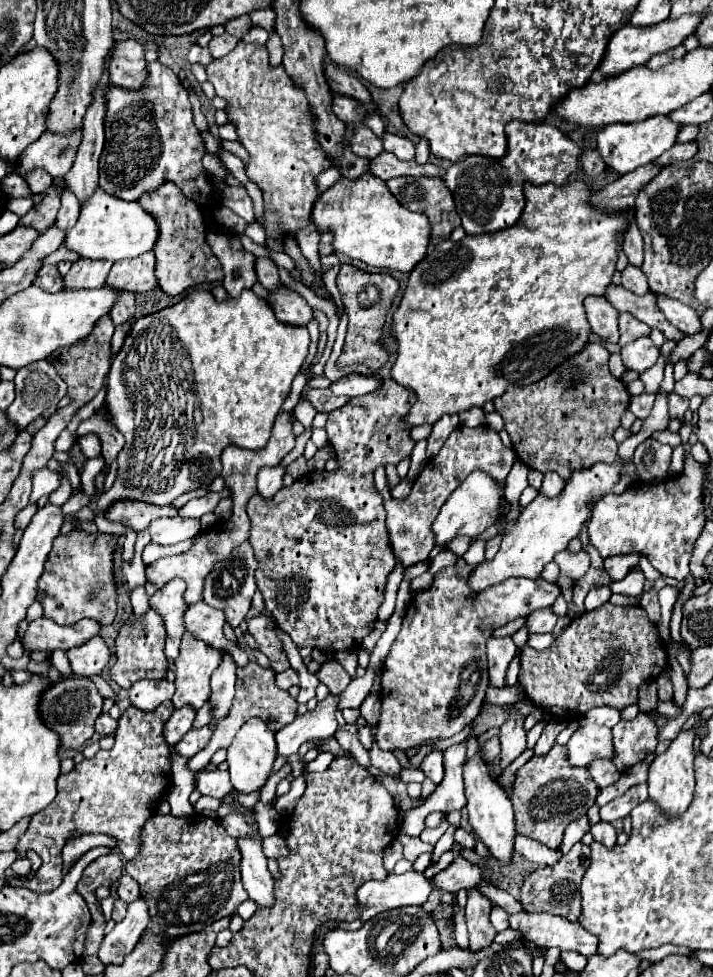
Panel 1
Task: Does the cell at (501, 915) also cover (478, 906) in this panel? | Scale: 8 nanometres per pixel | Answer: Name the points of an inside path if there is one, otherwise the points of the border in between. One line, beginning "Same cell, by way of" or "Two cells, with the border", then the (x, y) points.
Two cells, with the border (493, 905), (489, 918), (492, 925), (494, 926), (494, 929), (498, 933)

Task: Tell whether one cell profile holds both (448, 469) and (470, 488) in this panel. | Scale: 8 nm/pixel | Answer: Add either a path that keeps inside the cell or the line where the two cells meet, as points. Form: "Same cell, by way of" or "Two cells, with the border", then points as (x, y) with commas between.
Two cells, with the border (432, 527), (437, 515), (441, 512), (441, 507), (447, 502), (451, 493), (473, 471), (480, 469), (497, 478), (500, 482), (505, 481)

